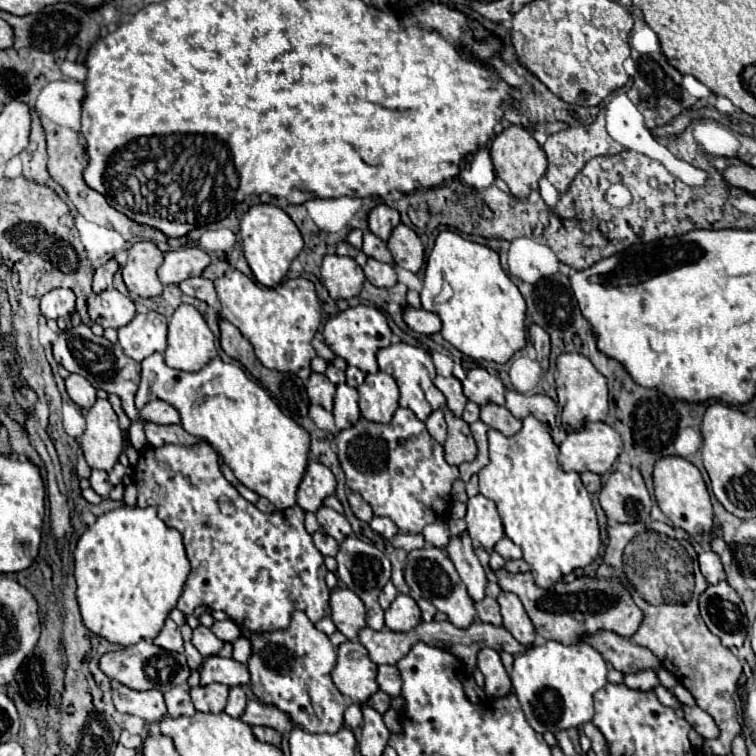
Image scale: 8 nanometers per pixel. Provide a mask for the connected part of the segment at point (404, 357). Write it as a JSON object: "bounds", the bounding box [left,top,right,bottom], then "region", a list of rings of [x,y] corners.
{"bounds":[376,342,446,420],"region":[[[398,342],[398,344],[390,344],[388,348],[382,348],[376,356],[378,356],[380,370],[390,374],[396,380],[398,388],[400,388],[400,406],[410,408],[420,420],[426,420],[436,408],[444,408],[446,406],[444,394],[432,382],[434,376],[436,376],[436,370],[434,370],[434,364],[432,364],[432,356],[424,348]]]}

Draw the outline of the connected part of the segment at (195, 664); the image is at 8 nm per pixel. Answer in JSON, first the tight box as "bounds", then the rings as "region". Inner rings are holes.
{"bounds":[184,642,204,668],"region":[[[186,642],[184,648],[186,648],[184,654],[186,654],[186,658],[188,658],[188,666],[190,666],[190,668],[200,668],[200,664],[202,664],[202,660],[204,660],[202,654],[200,654],[190,642]]]}

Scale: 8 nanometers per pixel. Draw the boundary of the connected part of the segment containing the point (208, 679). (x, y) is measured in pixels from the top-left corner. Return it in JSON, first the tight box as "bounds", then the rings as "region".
{"bounds":[200,656,250,686],"region":[[[210,656],[204,660],[200,670],[202,670],[200,684],[212,684],[212,682],[220,682],[226,686],[248,686],[250,684],[248,668],[234,658]]]}

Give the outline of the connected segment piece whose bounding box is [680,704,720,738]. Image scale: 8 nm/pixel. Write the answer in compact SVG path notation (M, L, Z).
M682 704L680 708L682 708L684 718L688 720L688 724L690 724L700 736L704 736L704 738L718 738L720 730L718 730L718 726L716 726L716 722L714 722L712 716L708 716L708 714L706 714L704 710L700 710L698 706L686 706L686 704Z

